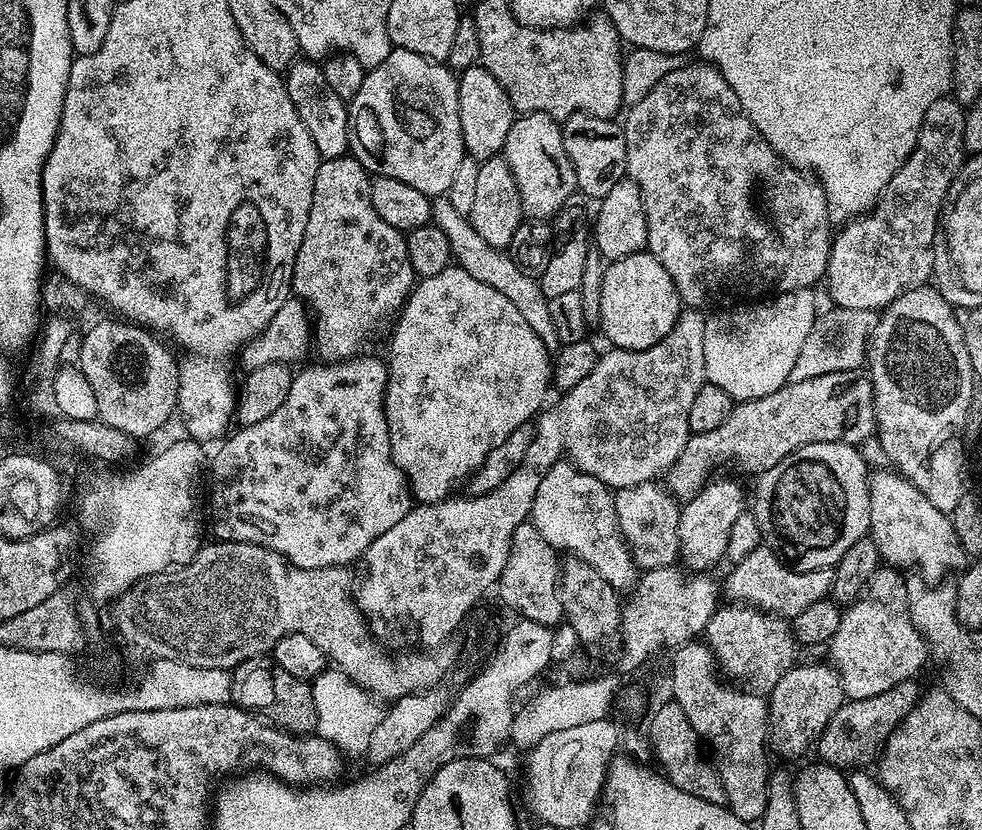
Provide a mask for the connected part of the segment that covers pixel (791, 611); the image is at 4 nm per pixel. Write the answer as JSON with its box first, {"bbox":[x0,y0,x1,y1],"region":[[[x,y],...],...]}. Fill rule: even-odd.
{"bbox":[722,546,834,618],"region":[[[761,546],[746,554],[742,562],[732,564],[732,573],[728,581],[723,581],[722,588],[727,599],[732,602],[751,604],[753,608],[761,608],[773,616],[791,618],[802,614],[813,602],[829,599],[834,582],[832,568],[819,568],[813,572],[797,572],[788,567],[771,548]]]}

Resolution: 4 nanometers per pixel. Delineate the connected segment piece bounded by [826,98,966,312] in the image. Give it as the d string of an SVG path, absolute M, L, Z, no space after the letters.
M955 98L934 102L926 110L914 150L890 178L871 212L847 221L833 235L826 285L835 307L876 312L894 303L906 290L927 285L933 279L942 209L966 159L965 111L965 105Z

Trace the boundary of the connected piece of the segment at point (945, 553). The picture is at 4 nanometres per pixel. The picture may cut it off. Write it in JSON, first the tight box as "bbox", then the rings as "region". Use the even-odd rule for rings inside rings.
{"bbox":[868,470,966,582],"region":[[[887,470],[888,472],[876,472],[873,471],[868,478],[868,489],[870,490],[870,522],[868,523],[868,531],[870,533],[870,538],[874,542],[874,546],[880,552],[881,561],[885,565],[891,566],[897,570],[905,570],[904,568],[912,568],[908,570],[915,570],[919,575],[923,576],[925,580],[929,582],[940,582],[953,572],[953,574],[959,573],[961,569],[965,567],[966,557],[962,546],[958,542],[958,534],[954,534],[954,526],[952,525],[952,518],[949,513],[943,512],[942,510],[937,510],[936,507],[931,504],[931,502],[926,502],[926,498],[923,494],[918,491],[917,488],[913,486],[908,479],[901,476],[899,472],[895,470]]]}

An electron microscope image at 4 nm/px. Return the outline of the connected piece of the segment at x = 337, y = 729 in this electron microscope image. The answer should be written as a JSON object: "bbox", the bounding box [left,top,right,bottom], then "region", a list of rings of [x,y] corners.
{"bbox":[312,666,385,757],"region":[[[335,666],[325,667],[316,677],[312,684],[312,697],[314,706],[322,717],[318,735],[323,740],[329,740],[345,757],[363,757],[370,746],[370,736],[384,717],[385,709],[381,701],[373,698],[351,680],[342,678],[340,669]]]}

